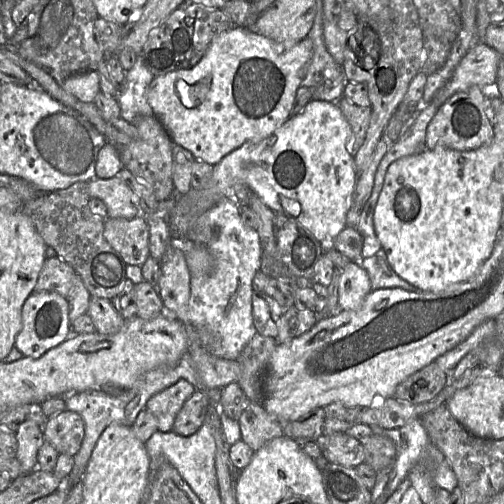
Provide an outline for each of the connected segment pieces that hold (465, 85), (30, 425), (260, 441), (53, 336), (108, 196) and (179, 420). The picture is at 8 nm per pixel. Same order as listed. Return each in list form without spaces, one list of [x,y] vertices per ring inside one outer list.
[[[479,42],[462,58],[451,79],[436,94],[429,104],[443,104],[454,94],[466,91],[472,86],[480,87],[482,93],[487,98],[501,97],[496,84],[500,58],[501,56],[495,49],[491,48],[484,42]]]
[[[33,420],[24,421],[15,432],[18,449],[16,458],[24,473],[30,473],[38,466],[38,452],[44,442],[44,434]]]
[[[250,402],[242,412],[238,422],[242,440],[254,452],[260,450],[272,439],[285,436],[281,423],[269,415],[263,405],[253,402]]]
[[[33,292],[22,307],[22,330],[17,335],[14,346],[24,357],[40,358],[50,349],[61,345],[70,336],[69,312],[69,301],[60,294]]]
[[[117,176],[109,179],[92,179],[87,182],[90,198],[102,200],[107,208],[108,217],[132,219],[142,215],[131,200],[131,191]]]
[[[196,390],[175,418],[172,431],[181,436],[196,433],[204,423],[211,399],[207,390]]]

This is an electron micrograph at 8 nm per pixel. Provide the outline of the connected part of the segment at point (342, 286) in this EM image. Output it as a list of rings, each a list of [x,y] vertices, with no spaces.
[[[351,261],[343,269],[339,280],[340,308],[343,311],[359,309],[371,291],[371,282],[367,271]]]

